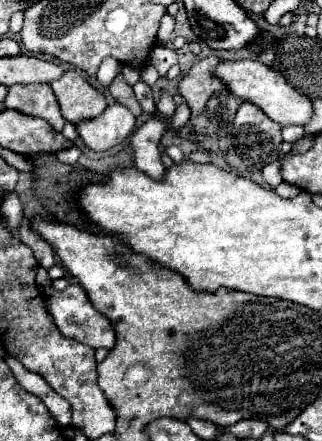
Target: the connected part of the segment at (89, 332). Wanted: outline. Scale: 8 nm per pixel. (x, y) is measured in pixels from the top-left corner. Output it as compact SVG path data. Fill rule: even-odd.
M70 285L64 291L54 291L48 299L46 299L46 307L50 311L50 315L54 317L56 327L60 329L62 335L72 337L84 345L90 345L94 349L104 347L104 349L112 349L116 343L116 331L112 327L112 323L108 321L106 315L102 315L100 311L96 311L86 295L86 291L80 285Z

